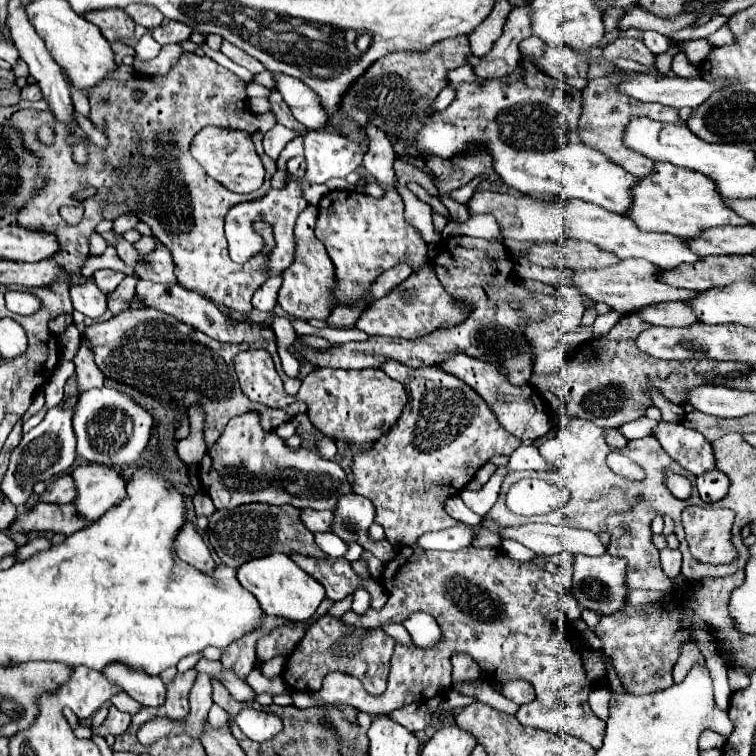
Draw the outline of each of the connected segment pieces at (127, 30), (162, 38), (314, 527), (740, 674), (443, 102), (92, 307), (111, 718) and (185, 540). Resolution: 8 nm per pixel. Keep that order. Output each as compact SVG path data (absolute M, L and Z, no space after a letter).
M90 11L86 19L94 23L110 43L134 37L134 23L124 11Z
M164 21L160 27L152 29L152 37L160 43L160 45L166 45L166 43L182 43L190 37L192 29L184 27L184 23L176 23L176 21Z
M302 509L302 519L304 519L304 525L312 531L312 533L332 533L332 519L334 515L330 511L308 511L308 509Z
M732 669L732 671L728 671L728 681L730 681L730 689L732 689L732 691L740 691L740 689L748 687L748 683L750 683L748 673L742 671L742 669L738 669L738 671Z
M446 85L446 87L440 91L440 95L436 97L436 101L434 101L434 111L446 109L446 107L452 103L452 97L456 97L456 91L454 91L450 85Z
M92 277L84 279L84 283L70 285L70 299L74 309L86 317L98 319L106 311L106 295L96 287L96 281Z
M112 705L110 711L108 711L108 717L106 717L104 725L102 725L104 727L104 735L108 735L108 733L112 733L112 735L124 733L128 729L128 725L130 725L130 719L132 719L130 713L124 713L124 711L120 711L120 709L116 709Z
M190 521L184 525L180 539L176 539L176 555L206 575L210 575L216 569L216 563L204 543L204 539L200 537L200 533L194 529L194 525Z

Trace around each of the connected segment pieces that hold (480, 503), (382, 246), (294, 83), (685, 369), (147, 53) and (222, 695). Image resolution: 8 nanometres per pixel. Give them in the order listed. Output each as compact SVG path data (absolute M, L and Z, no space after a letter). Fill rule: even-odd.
M498 467L496 473L490 477L490 481L488 481L482 489L478 489L478 491L462 491L462 493L460 493L462 501L464 501L474 513L486 515L488 509L496 503L496 499L498 499L498 495L500 495L502 481L504 481L504 477L508 475L508 471L510 471L508 467Z
M390 187L382 197L372 197L358 191L330 191L318 203L320 215L316 223L316 237L328 249L338 273L336 303L348 303L364 297L370 283L392 265L406 261L414 269L428 261L426 241L420 231L404 217L404 199Z
M274 73L276 89L288 103L292 115L308 129L322 129L328 123L326 111L320 105L320 97L308 89L306 83L284 73Z
M636 313L622 315L622 319L616 323L618 329L612 329L600 339L590 339L582 343L582 347L566 359L564 367L556 375L536 377L532 375L530 383L538 391L552 391L556 393L562 403L566 415L574 415L580 419L588 419L596 423L598 427L622 427L628 421L634 421L644 415L644 409L650 407L650 399L646 389L650 385L658 387L664 397L672 403L682 405L686 399L686 393L692 387L704 385L710 381L710 377L718 375L740 375L744 371L750 371L744 363L722 363L722 361L664 361L650 357L642 351L638 351L628 341L634 341L640 331L648 329L648 323L642 323Z
M144 35L134 47L134 57L138 61L152 61L158 55L158 51L160 51L160 45L150 35Z
M212 679L212 689L214 689L214 703L220 705L220 707L224 707L228 713L238 713L238 711L242 711L244 707L256 707L256 709L262 709L256 701L240 703L240 701L232 699L232 695L228 693L228 689L226 689L220 681L216 681L216 679ZM234 705L238 705L238 707L234 707Z

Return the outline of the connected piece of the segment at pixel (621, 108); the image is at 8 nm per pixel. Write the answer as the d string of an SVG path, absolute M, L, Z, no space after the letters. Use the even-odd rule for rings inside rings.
M594 79L582 91L582 115L580 115L580 123L578 123L578 135L580 135L582 143L588 143L588 147L604 153L612 163L624 167L632 175L636 175L636 177L648 175L648 171L652 171L652 161L640 153L630 151L622 143L624 123L628 123L630 117L640 117L640 115L648 115L650 119L658 119L658 121L666 121L666 123L680 121L678 109L654 105L654 103L640 103L638 99L632 99L628 95L620 95L616 91L616 79Z

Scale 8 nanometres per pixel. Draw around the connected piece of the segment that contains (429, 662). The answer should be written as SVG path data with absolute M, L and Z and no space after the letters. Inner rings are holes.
M418 545L402 547L396 553L396 559L388 561L384 565L382 585L388 593L388 601L382 609L368 609L364 615L356 615L348 611L342 615L342 623L346 625L348 633L340 643L336 643L336 649L344 647L346 639L354 639L352 629L380 629L386 623L402 623L410 614L416 611L430 613L440 629L442 629L442 641L436 649L410 649L396 642L392 655L392 667L388 677L388 689L382 695L370 695L366 692L362 683L356 677L341 672L329 673L323 679L321 689L314 693L294 692L292 694L293 705L300 709L330 704L332 701L342 701L342 704L352 705L358 711L366 711L372 717L390 713L394 709L400 709L404 705L410 705L412 701L426 701L434 695L444 695L444 691L450 689L450 657L452 653L468 653L482 671L494 675L500 679L500 683L524 679L534 685L535 699L529 704L520 706L516 719L524 723L526 727L536 727L552 733L564 733L574 735L578 739L584 739L594 749L602 747L604 741L604 721L594 715L594 711L588 705L588 691L598 685L602 677L606 677L606 667L600 663L598 653L592 649L586 649L586 643L582 643L582 637L578 631L566 623L556 621L557 599L562 593L569 593L572 588L573 556L570 553L561 555L540 556L532 561L514 561L510 559L502 549L474 549L466 547L460 551L426 551ZM544 561L563 565L563 573L552 575L542 569Z

